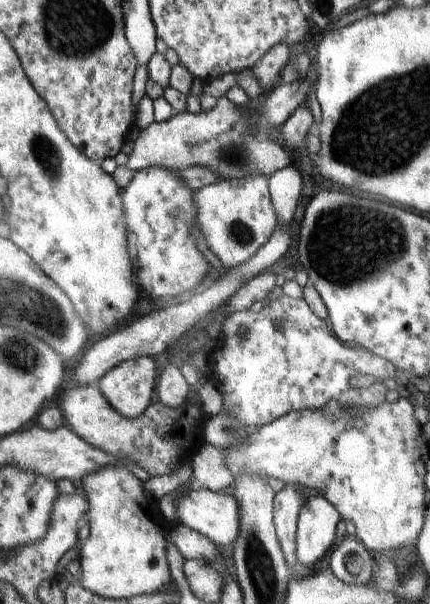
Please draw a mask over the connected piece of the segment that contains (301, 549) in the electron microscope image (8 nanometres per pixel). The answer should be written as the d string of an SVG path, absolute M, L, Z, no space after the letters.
M324 497L306 499L298 519L295 541L297 563L308 568L319 563L334 545L336 527L341 520L336 507Z

